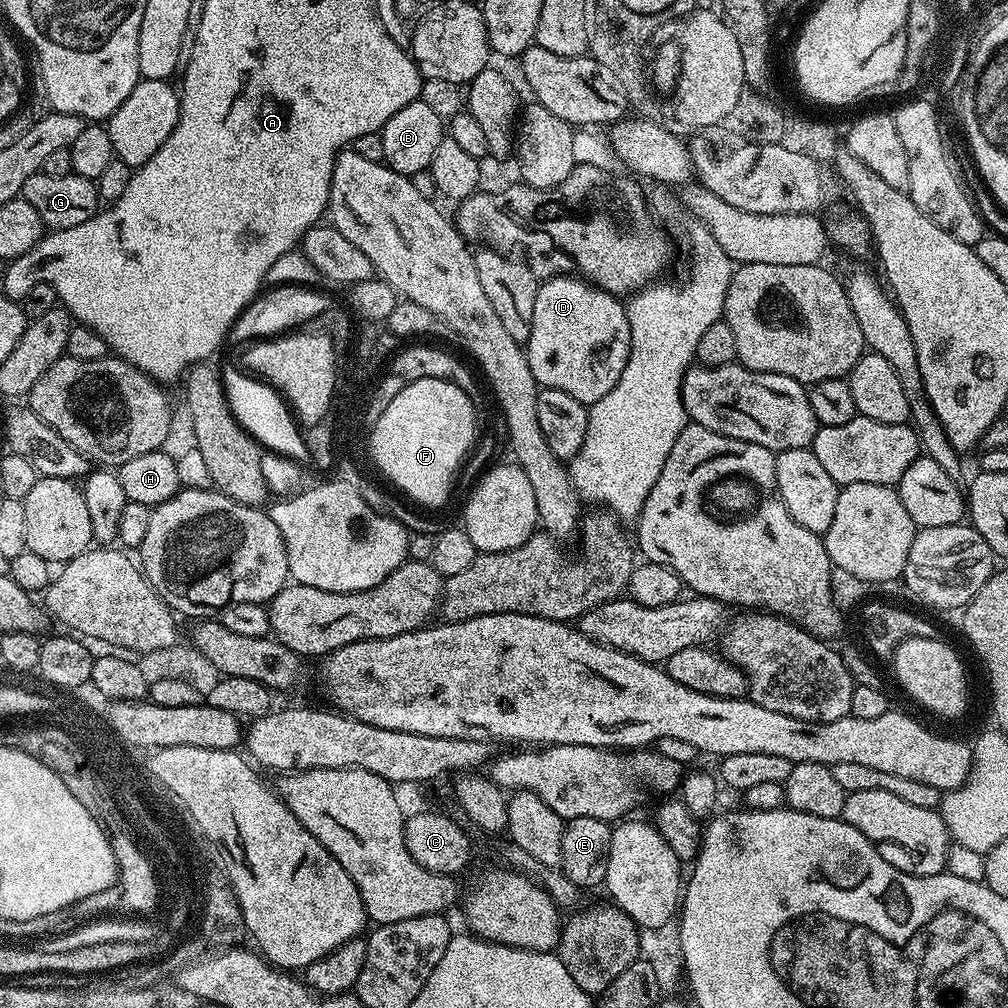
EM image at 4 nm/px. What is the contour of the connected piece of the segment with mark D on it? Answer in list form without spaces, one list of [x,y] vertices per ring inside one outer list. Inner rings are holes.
[[[568,274],[545,279],[537,287],[534,298],[534,322],[526,351],[528,365],[541,389],[560,390],[570,394],[585,406],[591,406],[598,402],[598,398],[606,398],[606,394],[614,390],[618,378],[622,378],[622,370],[626,370],[631,349],[628,309],[617,297],[595,288],[590,282],[573,278]]]

